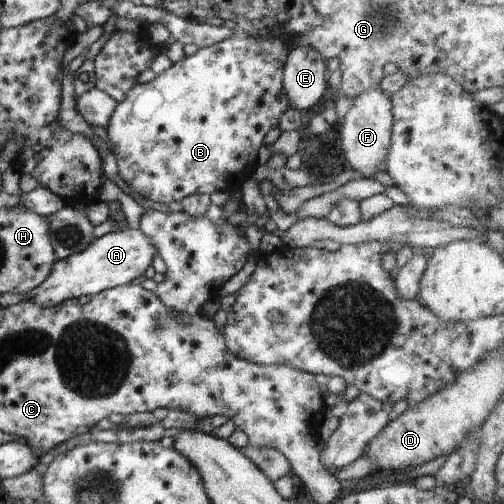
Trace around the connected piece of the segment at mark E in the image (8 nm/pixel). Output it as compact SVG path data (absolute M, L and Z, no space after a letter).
M293 48L287 53L283 68L282 86L289 108L299 112L310 110L328 84L327 62L313 48Z

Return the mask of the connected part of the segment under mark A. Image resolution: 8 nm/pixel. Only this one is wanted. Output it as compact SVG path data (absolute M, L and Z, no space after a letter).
M125 227L120 232L106 233L101 237L97 237L92 242L76 254L68 256L68 258L60 259L54 262L48 278L28 292L30 296L30 302L32 304L38 304L42 308L52 308L52 306L58 306L59 304L71 302L75 298L80 296L94 296L103 290L108 290L114 287L127 285L135 278L142 276L146 272L146 268L152 264L152 260L158 256L158 250L154 248L152 240L148 238L140 229L132 230L132 228Z

